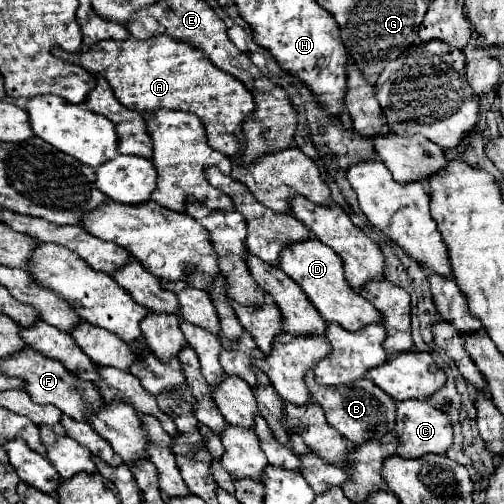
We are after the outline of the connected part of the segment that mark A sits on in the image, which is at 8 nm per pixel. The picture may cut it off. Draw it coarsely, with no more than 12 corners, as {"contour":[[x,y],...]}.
{"contour":[[168,35],[78,55],[138,113],[194,113],[242,151],[252,93]]}

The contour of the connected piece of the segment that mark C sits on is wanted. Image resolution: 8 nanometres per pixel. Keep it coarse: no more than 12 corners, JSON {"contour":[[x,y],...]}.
{"contour":[[426,401],[398,403],[398,455],[444,455],[448,415]]}

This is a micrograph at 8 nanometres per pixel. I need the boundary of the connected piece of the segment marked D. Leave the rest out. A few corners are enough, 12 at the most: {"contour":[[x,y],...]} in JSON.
{"contour":[[316,237],[280,253],[282,271],[326,323],[382,323],[342,259]]}

